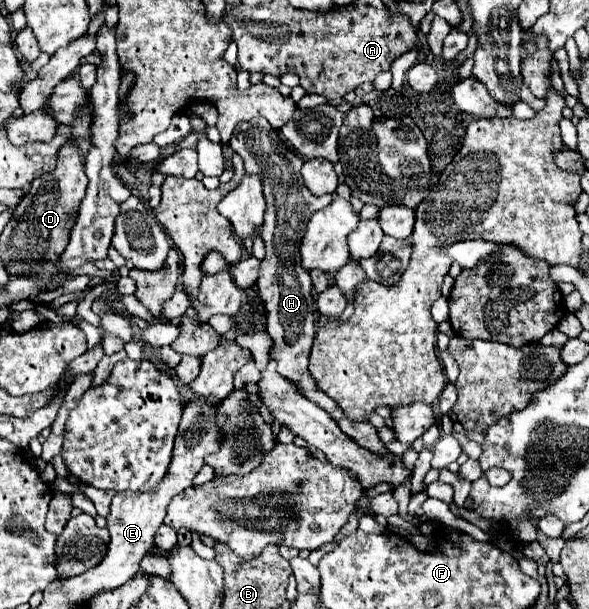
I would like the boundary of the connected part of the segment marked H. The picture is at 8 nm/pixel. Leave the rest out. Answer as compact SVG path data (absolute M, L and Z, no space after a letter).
M253 118L245 122L245 126L237 126L231 138L231 148L243 156L247 174L261 174L263 182L263 194L267 200L265 210L265 224L261 230L261 238L267 248L267 256L261 262L259 268L259 296L265 300L267 308L267 332L271 334L275 346L271 350L271 358L277 362L277 370L283 378L293 382L299 392L315 402L319 408L323 408L337 426L353 438L363 448L379 454L379 456L391 456L385 448L385 444L377 436L377 428L369 422L355 422L343 414L339 404L331 400L325 392L321 392L307 370L309 364L309 352L315 338L315 300L313 300L313 284L311 276L303 266L299 264L299 240L303 238L303 228L313 212L325 208L333 198L317 198L313 196L301 178L301 166L303 158L299 158L289 146L281 140L279 132L265 120L265 118Z

